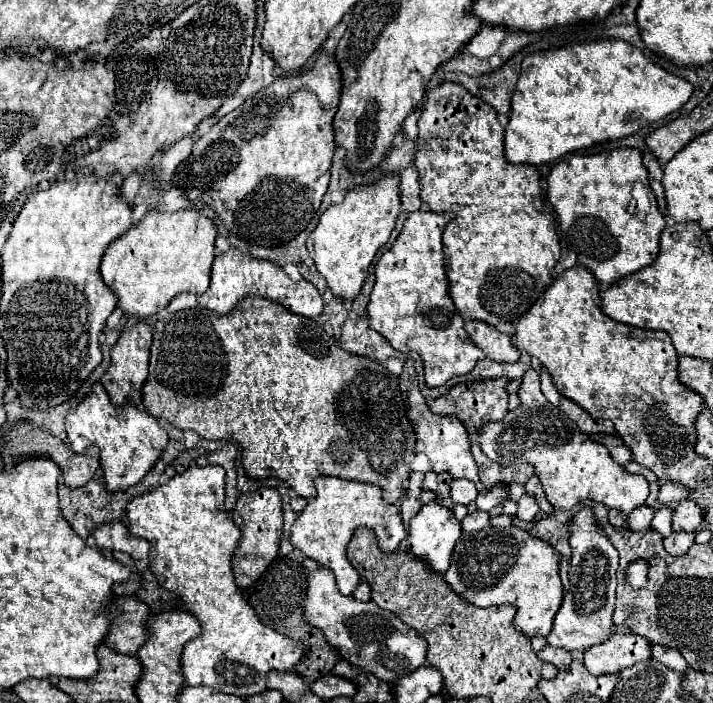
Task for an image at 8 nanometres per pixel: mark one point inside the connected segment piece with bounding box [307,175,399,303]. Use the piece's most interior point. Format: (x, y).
(343, 245)

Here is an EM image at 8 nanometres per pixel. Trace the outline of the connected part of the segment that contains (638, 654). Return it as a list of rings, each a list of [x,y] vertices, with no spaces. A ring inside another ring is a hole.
[[[629,633],[629,635],[613,635],[609,641],[601,645],[593,645],[585,651],[583,665],[593,675],[605,673],[621,673],[621,669],[633,667],[637,661],[645,661],[651,657],[649,639]]]

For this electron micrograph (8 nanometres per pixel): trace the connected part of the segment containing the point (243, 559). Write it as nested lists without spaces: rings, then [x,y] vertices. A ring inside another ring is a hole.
[[[261,487],[253,493],[243,493],[235,503],[233,521],[243,531],[241,545],[237,547],[237,553],[233,557],[233,573],[237,577],[237,583],[245,589],[253,585],[257,577],[261,577],[261,573],[279,553],[279,543],[283,535],[283,503],[279,491],[273,487]]]

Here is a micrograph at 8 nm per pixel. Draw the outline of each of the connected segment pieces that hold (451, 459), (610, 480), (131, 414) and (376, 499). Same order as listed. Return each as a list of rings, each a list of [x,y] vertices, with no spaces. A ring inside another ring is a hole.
[[[409,359],[405,363],[403,373],[399,375],[399,385],[401,385],[401,391],[405,393],[407,413],[409,413],[409,419],[413,421],[413,429],[417,433],[417,447],[415,447],[415,451],[421,451],[421,453],[425,453],[429,457],[435,473],[447,471],[453,479],[465,477],[465,479],[471,479],[471,481],[479,483],[477,481],[477,465],[475,465],[475,459],[471,455],[471,441],[469,441],[469,433],[467,433],[465,425],[461,421],[457,421],[455,415],[447,417],[447,415],[429,413],[429,405],[427,405],[425,397],[419,391],[419,381],[417,381],[415,361],[413,359]]]
[[[519,405],[517,409],[509,411],[503,421],[483,425],[479,443],[485,455],[501,465],[535,465],[535,473],[543,483],[547,501],[559,509],[571,509],[573,505],[591,499],[605,503],[609,509],[621,509],[625,515],[629,515],[631,509],[645,503],[649,495],[649,483],[643,475],[629,473],[609,455],[605,445],[593,441],[579,429],[573,431],[573,421],[565,417],[559,407],[545,405],[529,409],[525,405]]]
[[[95,383],[91,395],[83,399],[77,405],[77,409],[67,413],[65,427],[69,443],[75,453],[83,453],[89,445],[99,447],[105,487],[109,491],[129,489],[135,483],[139,483],[159,461],[165,445],[169,443],[167,431],[157,423],[155,417],[133,405],[115,409],[101,383]]]
[[[325,475],[325,477],[317,477],[315,489],[317,495],[309,499],[307,507],[291,527],[291,543],[295,549],[315,559],[321,567],[331,569],[337,577],[339,591],[343,595],[351,595],[359,585],[359,573],[347,559],[347,543],[351,541],[353,531],[365,525],[377,533],[383,551],[395,551],[399,543],[407,537],[407,529],[401,521],[399,509],[383,499],[381,487],[377,489],[377,485]]]

